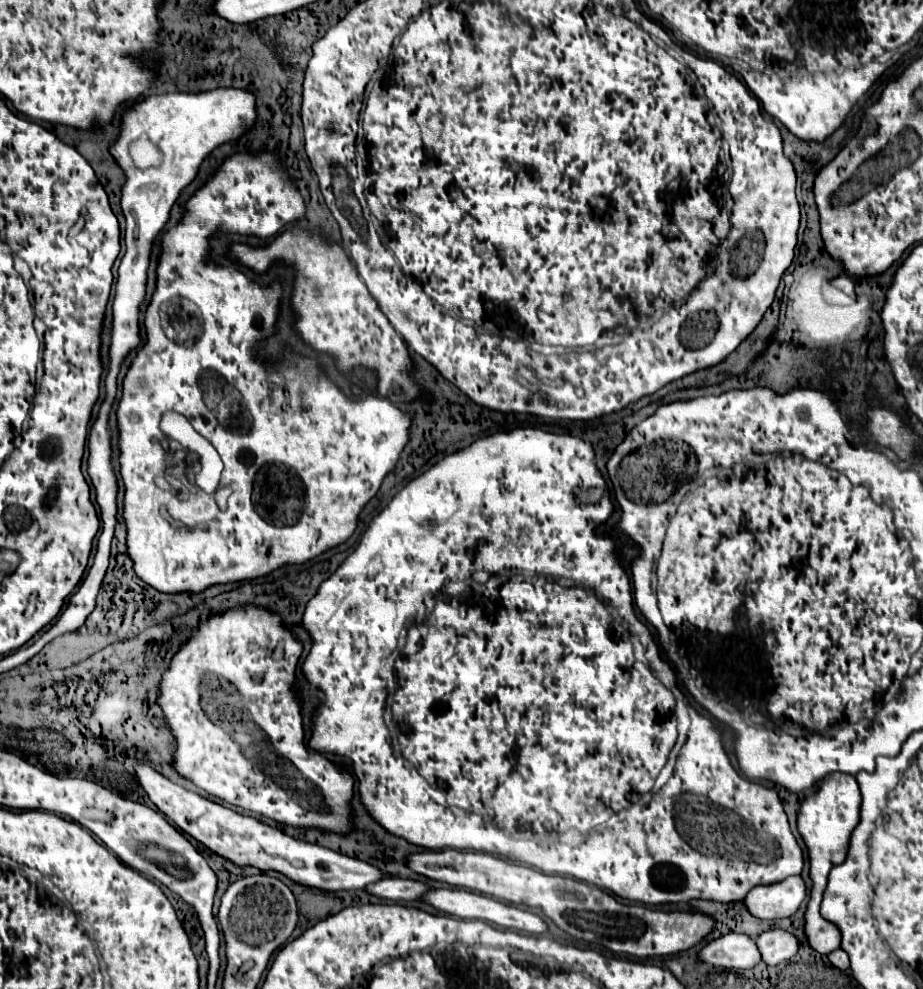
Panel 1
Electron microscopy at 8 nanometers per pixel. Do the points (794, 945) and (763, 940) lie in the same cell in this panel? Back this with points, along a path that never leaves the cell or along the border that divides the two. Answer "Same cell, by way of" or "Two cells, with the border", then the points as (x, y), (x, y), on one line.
Same cell, by way of (778, 938)

